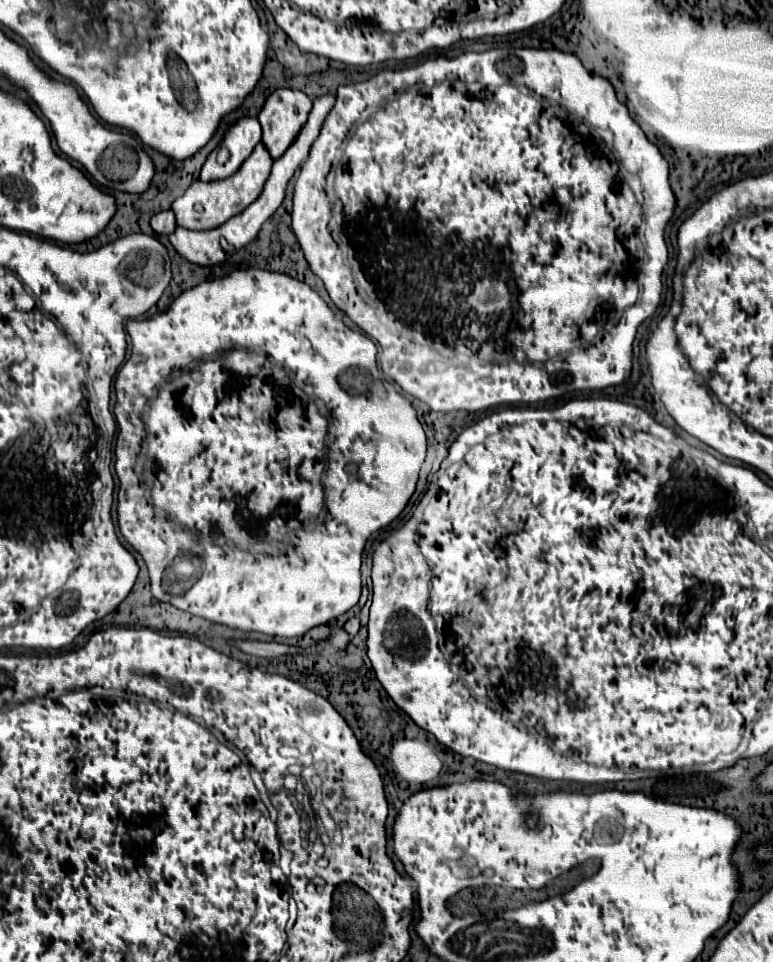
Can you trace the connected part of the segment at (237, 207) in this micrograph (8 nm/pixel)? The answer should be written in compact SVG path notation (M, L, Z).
M259 142L251 152L251 156L239 166L239 172L235 172L235 176L229 176L227 180L217 180L217 182L195 180L187 188L187 192L181 198L177 198L171 206L171 210L177 216L177 226L191 228L191 230L207 230L207 228L221 226L231 216L245 210L261 194L263 184L271 172L271 164L273 164L271 154L267 152L265 144Z

